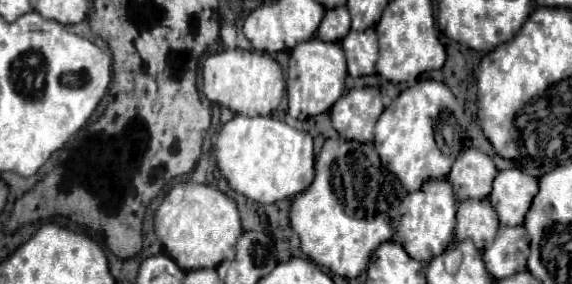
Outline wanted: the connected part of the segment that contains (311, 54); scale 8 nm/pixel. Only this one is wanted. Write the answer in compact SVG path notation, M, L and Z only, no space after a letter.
M313 38L313 40L301 42L299 46L295 46L291 50L289 64L301 86L301 114L317 116L317 114L329 112L331 106L341 98L341 94L345 90L347 66L345 66L343 48L337 42L323 42L319 38Z

